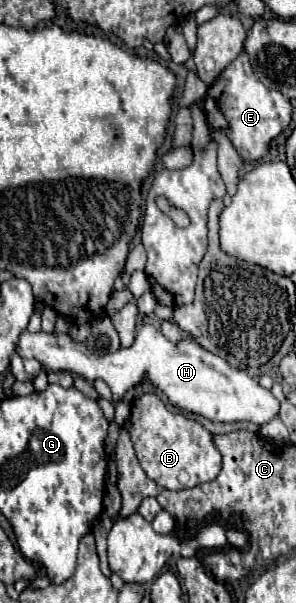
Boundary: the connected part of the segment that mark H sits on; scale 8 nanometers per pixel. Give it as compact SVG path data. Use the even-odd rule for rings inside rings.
M144 324L138 330L136 340L130 348L120 348L118 352L106 356L92 354L84 344L72 340L68 332L24 332L18 340L16 352L22 358L36 358L44 368L54 372L68 370L72 374L84 376L90 382L102 378L110 386L114 400L120 400L132 386L136 386L146 372L152 386L164 392L174 406L186 412L200 414L212 422L246 420L262 426L276 418L280 412L280 402L272 396L272 392L268 388L262 388L244 370L232 368L224 358L200 348L200 344L190 338L172 344L152 324Z

